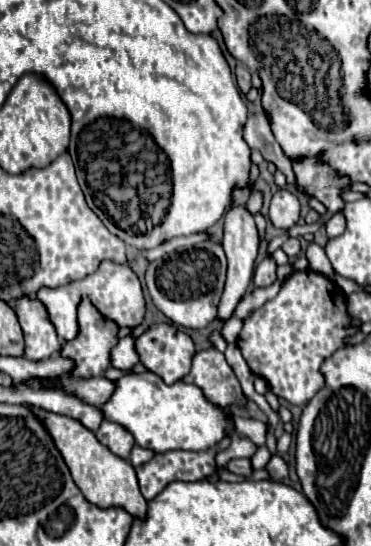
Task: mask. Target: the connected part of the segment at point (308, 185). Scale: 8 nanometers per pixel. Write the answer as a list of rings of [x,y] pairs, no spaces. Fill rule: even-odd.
[[[302,158],[292,162],[298,184],[318,198],[328,212],[340,212],[344,208],[344,200],[340,198],[350,180],[338,176],[328,164],[322,164],[314,158]]]

